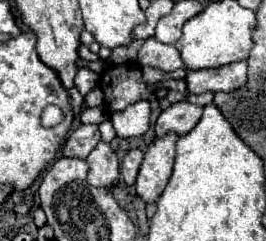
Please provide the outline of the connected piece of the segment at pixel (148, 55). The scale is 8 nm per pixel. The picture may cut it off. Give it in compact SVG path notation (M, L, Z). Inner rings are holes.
M155 38L145 40L145 44L139 48L137 60L141 66L161 68L163 72L173 72L177 68L185 68L179 50L173 44L161 44Z

